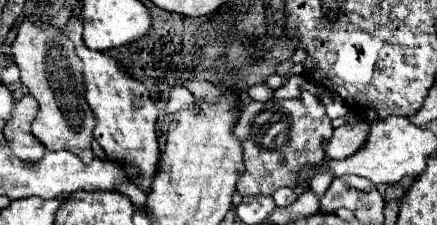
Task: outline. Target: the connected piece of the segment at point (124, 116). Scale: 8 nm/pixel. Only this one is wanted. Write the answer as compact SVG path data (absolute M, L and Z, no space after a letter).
M69 17L69 21L61 31L75 43L75 53L83 61L83 83L87 89L85 99L97 121L93 131L95 139L109 157L125 157L125 161L131 161L131 165L139 167L141 173L145 175L143 181L139 181L139 185L149 187L151 177L157 171L159 147L157 147L157 107L149 97L147 87L139 79L135 79L127 71L127 67L117 59L85 47L81 37L83 33L81 17Z

